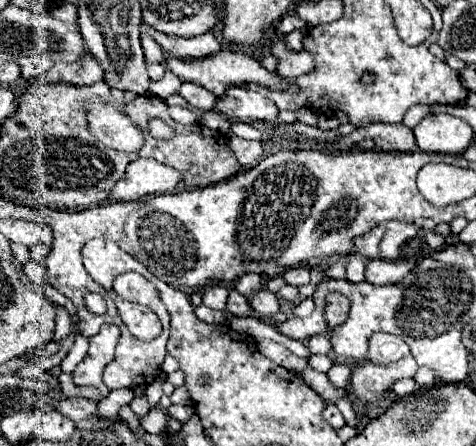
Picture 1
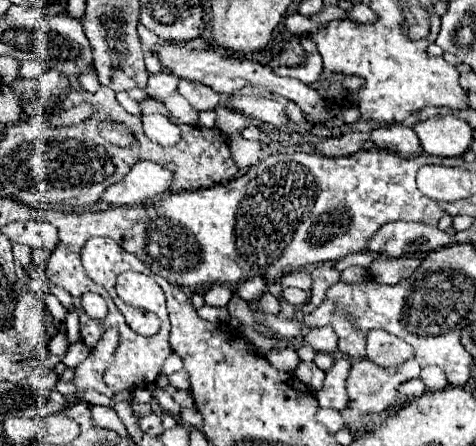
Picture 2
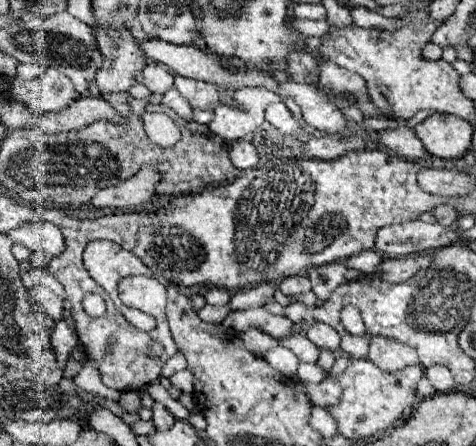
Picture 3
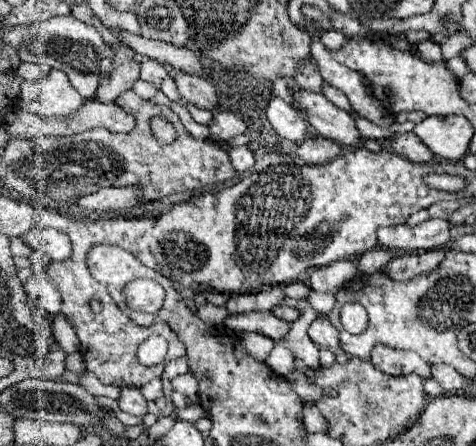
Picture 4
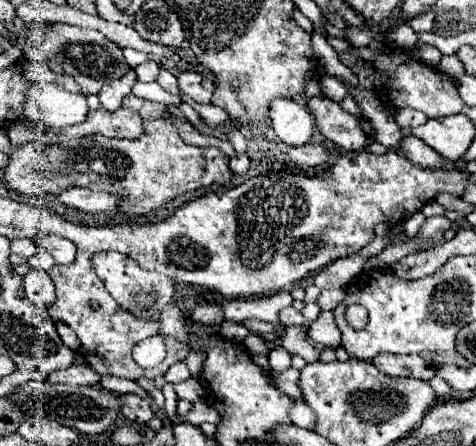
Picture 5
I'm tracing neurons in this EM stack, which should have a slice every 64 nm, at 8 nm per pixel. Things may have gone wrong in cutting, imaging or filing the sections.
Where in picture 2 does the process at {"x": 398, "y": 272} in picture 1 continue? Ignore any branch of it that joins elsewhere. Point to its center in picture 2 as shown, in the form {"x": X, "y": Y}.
{"x": 388, "y": 271}

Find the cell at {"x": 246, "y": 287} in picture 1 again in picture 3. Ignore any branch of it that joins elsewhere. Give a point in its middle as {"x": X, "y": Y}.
{"x": 249, "y": 297}

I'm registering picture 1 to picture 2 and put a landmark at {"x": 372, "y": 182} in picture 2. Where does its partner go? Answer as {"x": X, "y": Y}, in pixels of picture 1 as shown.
{"x": 372, "y": 182}

